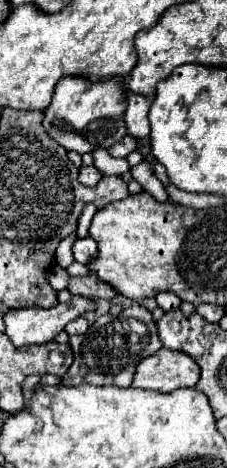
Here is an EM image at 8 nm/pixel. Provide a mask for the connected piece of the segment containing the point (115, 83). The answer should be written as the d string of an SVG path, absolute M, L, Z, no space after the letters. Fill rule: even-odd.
M80 76L60 78L54 98L48 110L44 110L42 126L66 150L86 154L98 146L108 148L128 134L124 124L124 110L128 104L124 92L124 78L104 78L104 82L92 82L90 78Z

